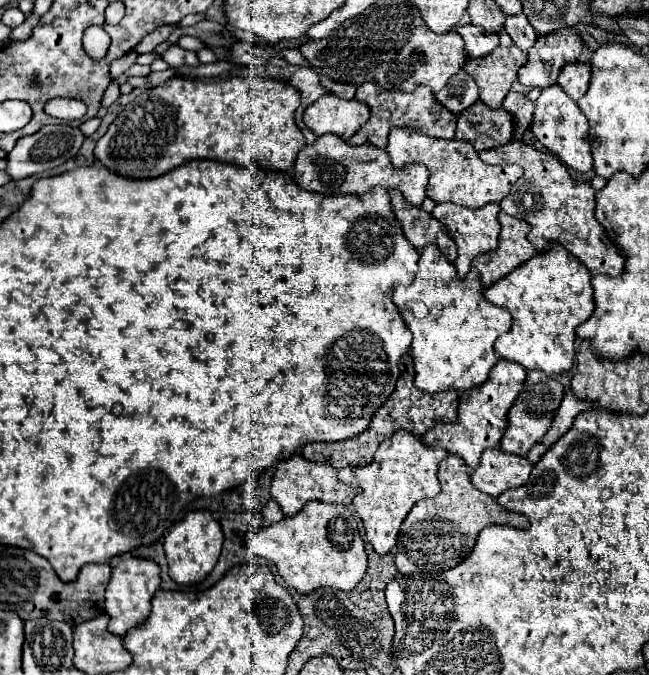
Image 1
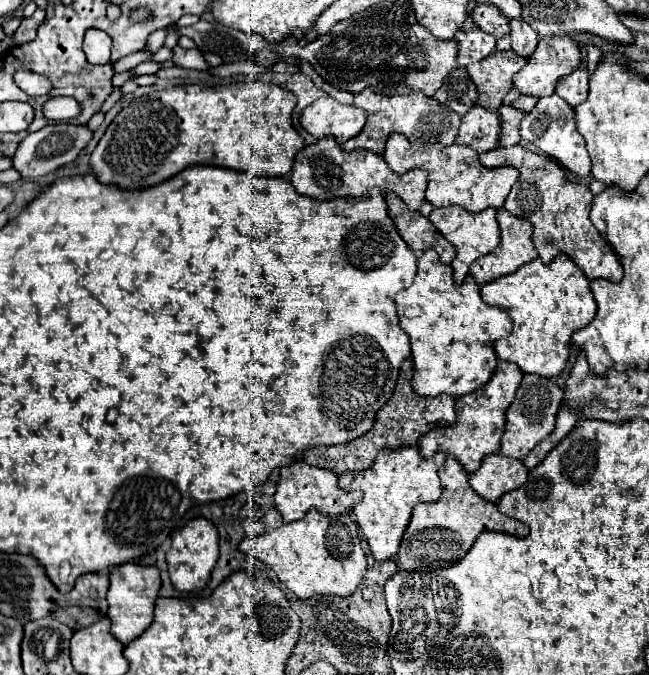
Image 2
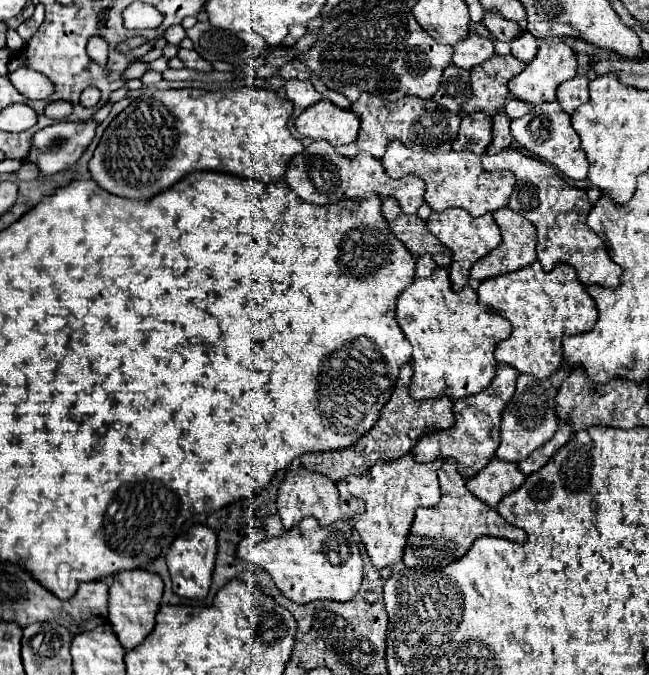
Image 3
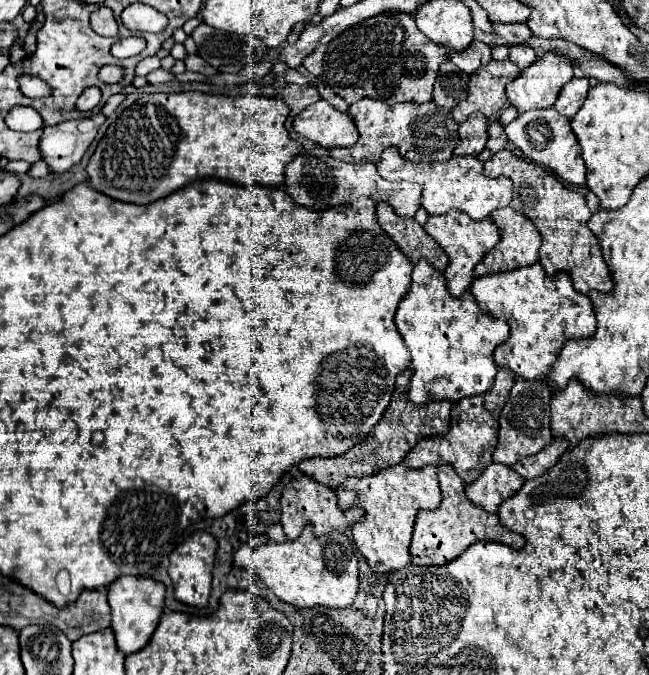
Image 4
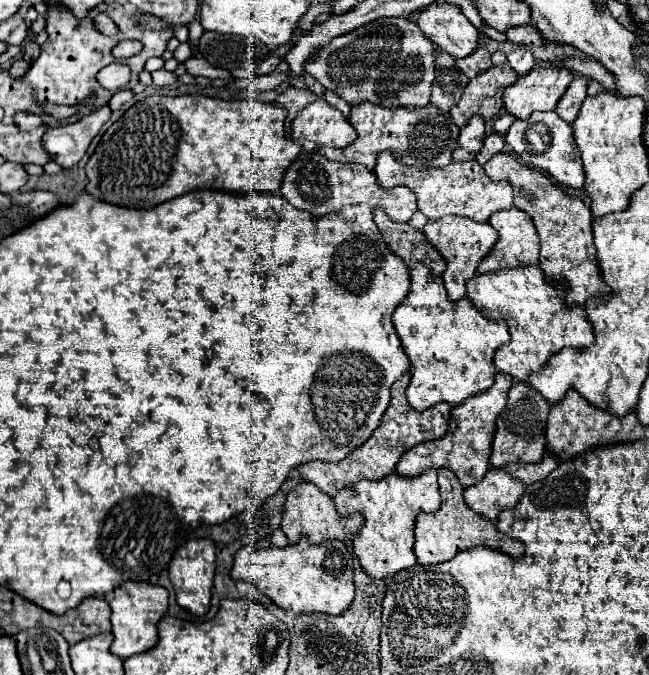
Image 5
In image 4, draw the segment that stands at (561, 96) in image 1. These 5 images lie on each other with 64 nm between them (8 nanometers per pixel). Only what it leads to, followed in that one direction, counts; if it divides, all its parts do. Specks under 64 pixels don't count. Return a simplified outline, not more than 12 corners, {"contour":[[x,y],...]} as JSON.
{"contour":[[554,108],[506,128],[522,156],[582,186],[580,146]]}

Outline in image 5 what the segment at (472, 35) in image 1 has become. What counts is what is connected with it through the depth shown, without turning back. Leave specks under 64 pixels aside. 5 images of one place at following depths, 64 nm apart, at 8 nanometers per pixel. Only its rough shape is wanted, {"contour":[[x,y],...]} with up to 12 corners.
{"contour":[[480,46],[476,54],[456,60],[472,80],[492,66],[490,54]]}

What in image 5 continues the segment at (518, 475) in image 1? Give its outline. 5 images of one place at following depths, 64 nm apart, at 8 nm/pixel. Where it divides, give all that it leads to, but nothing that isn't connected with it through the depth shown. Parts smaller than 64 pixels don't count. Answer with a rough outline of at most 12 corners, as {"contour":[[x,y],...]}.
{"contour":[[494,468],[464,490],[476,514],[496,522],[526,486]]}

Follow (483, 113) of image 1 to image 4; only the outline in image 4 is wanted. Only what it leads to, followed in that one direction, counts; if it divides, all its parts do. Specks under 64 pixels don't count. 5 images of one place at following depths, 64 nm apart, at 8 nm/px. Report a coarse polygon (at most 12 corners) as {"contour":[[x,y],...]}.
{"contour":[[484,114],[460,124],[454,156],[478,156],[488,140]]}

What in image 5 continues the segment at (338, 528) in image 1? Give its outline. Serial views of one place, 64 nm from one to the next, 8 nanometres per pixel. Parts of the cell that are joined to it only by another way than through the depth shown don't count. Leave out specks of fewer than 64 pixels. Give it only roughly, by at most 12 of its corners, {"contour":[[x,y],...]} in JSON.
{"contour":[[348,542],[235,556],[232,580],[282,610],[340,616],[354,598]]}

